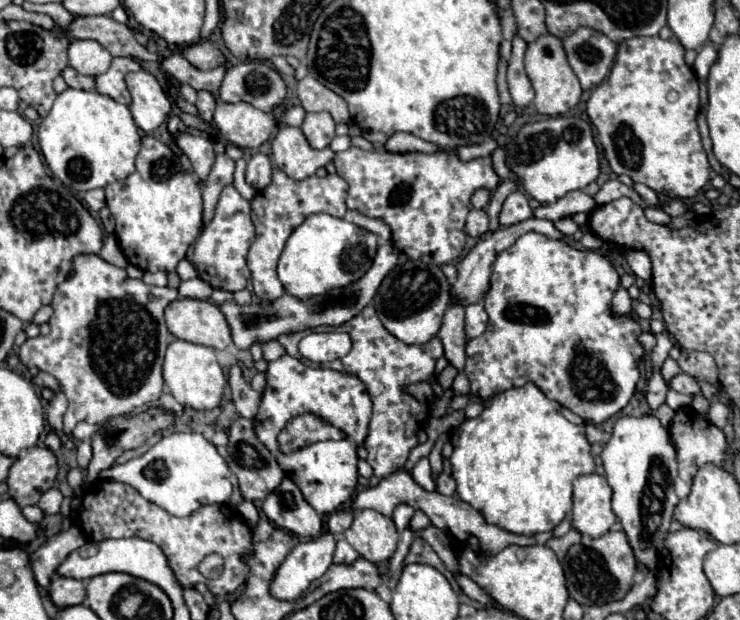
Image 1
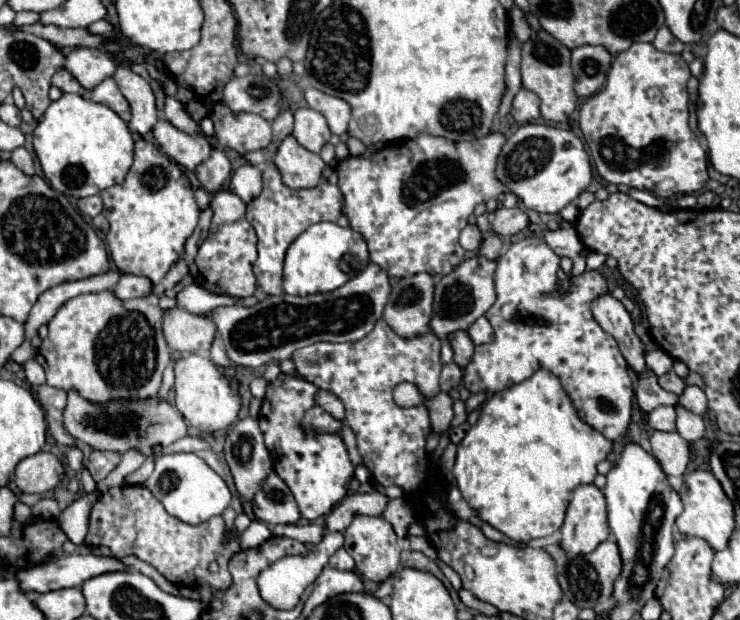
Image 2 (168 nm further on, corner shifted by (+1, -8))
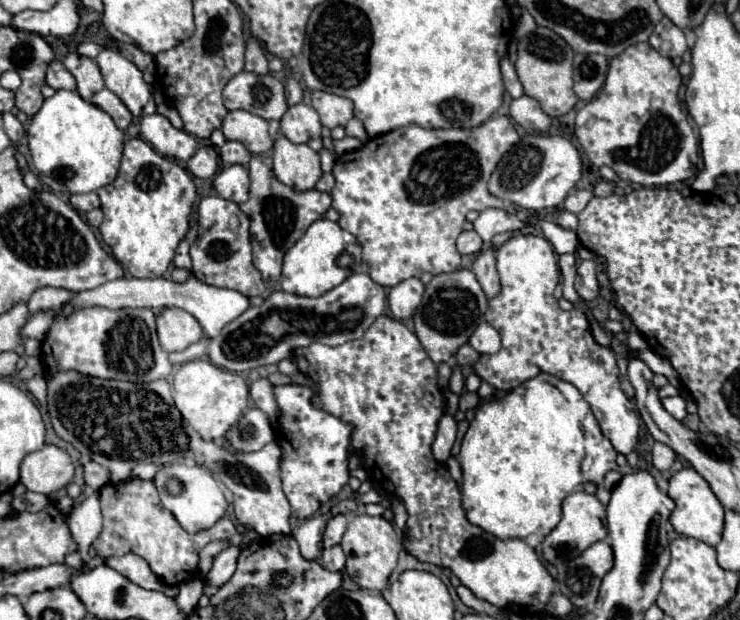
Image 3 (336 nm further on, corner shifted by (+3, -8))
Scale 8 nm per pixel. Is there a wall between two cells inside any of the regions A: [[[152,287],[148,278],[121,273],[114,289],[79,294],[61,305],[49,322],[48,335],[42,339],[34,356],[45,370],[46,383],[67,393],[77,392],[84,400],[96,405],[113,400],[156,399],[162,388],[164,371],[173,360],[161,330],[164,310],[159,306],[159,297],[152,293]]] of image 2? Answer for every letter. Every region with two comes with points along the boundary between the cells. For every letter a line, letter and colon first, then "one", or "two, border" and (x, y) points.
A: two, border (114, 289), (114, 293), (121, 299), (134, 298), (151, 293)

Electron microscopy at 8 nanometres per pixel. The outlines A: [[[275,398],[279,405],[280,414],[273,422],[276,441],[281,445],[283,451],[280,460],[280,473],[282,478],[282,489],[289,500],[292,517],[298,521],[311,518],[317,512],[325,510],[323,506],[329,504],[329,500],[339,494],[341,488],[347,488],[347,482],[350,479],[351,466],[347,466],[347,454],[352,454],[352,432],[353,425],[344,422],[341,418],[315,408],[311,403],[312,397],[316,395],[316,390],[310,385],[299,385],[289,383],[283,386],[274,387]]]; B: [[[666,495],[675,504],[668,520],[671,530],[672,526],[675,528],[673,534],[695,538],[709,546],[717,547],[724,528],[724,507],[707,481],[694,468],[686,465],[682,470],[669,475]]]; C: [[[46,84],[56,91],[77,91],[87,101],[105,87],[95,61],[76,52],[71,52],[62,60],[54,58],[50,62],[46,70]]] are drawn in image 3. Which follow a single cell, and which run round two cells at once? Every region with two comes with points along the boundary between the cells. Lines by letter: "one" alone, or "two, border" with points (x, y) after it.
A: one
B: one
C: two, border (61, 60), (61, 63), (73, 77), (76, 90)

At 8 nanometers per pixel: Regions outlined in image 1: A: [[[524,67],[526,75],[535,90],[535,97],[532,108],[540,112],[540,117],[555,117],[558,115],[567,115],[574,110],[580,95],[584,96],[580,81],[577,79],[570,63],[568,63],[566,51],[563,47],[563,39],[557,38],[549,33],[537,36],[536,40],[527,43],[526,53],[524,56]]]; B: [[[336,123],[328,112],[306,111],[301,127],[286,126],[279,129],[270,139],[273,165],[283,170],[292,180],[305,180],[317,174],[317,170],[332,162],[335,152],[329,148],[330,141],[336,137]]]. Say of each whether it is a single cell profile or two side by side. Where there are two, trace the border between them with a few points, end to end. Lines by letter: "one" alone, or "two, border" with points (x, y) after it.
A: one
B: two, border (301, 127), (300, 131), (313, 147), (328, 147)

